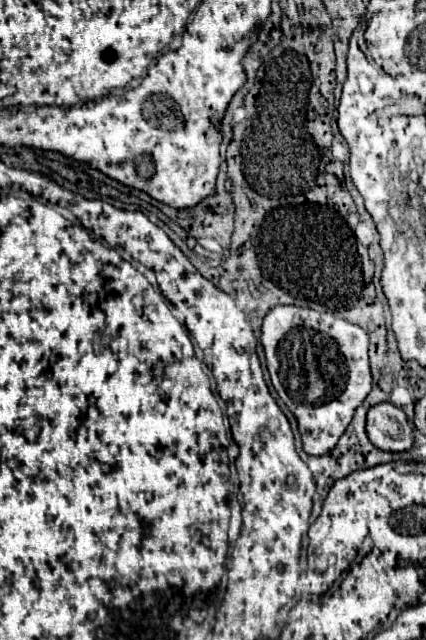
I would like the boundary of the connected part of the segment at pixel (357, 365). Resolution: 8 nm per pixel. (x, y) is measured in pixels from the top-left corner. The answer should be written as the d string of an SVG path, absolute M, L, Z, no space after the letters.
M275 306L263 318L261 344L273 388L297 418L303 450L311 456L327 454L347 430L355 408L371 392L367 332L333 314Z

